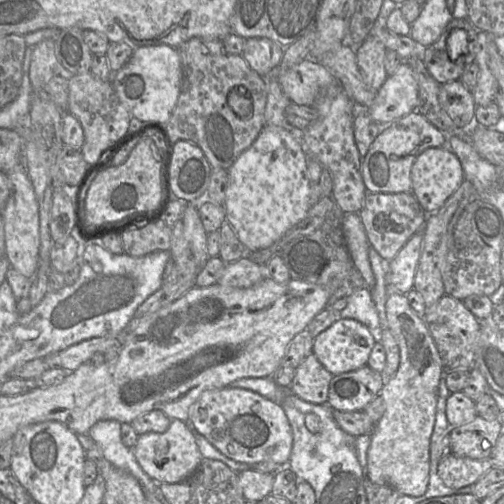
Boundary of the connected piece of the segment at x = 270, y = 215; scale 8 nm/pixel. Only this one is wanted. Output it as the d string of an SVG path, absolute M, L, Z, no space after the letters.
M265 125L254 143L228 169L229 182L224 209L226 221L249 252L267 248L299 223L310 209L311 183L307 170L307 155L299 140L287 127Z

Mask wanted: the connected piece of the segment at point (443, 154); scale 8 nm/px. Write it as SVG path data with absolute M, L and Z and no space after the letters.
M446 147L427 148L411 168L411 192L427 214L439 210L463 181L460 161Z

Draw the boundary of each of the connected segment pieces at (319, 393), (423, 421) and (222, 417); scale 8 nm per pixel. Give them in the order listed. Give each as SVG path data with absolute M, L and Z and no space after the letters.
M311 353L298 366L289 388L290 394L312 404L326 404L333 375Z
M391 283L387 284L385 311L387 328L390 329L399 347L400 364L396 374L386 379L379 393L385 403L385 412L375 423L371 432L371 442L367 451L366 477L375 484L392 486L400 495L418 497L426 492L429 483L430 439L435 424L438 386L443 366L434 339L423 317L411 308L406 294L399 292Z
M230 386L205 391L191 406L188 421L220 453L236 462L288 465L293 434L285 412L281 405L255 392Z

